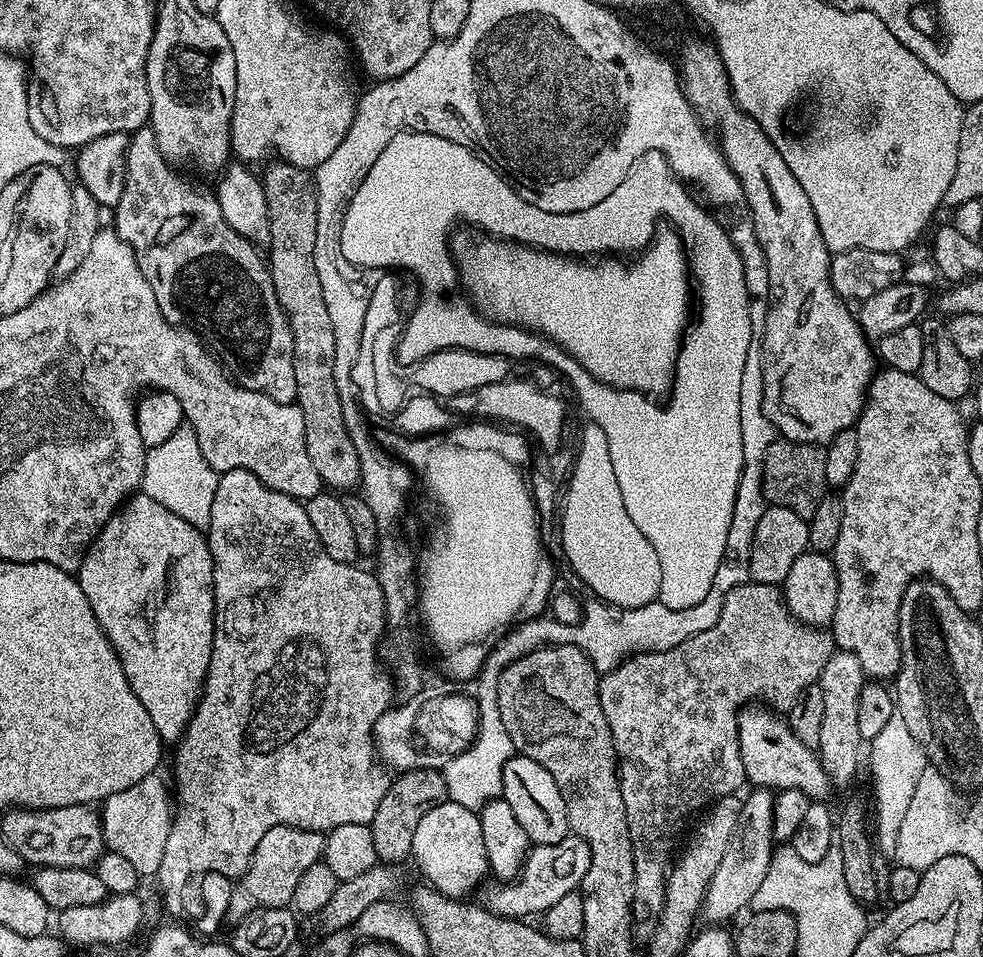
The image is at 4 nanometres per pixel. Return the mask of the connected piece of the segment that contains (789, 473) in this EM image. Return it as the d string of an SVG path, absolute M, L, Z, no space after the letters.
M777 438L770 442L762 462L762 486L769 505L785 507L805 518L818 510L818 502L829 491L826 482L826 454L819 444L799 444L793 440Z

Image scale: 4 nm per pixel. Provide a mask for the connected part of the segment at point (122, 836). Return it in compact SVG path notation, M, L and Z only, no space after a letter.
M160 774L142 778L118 794L110 794L99 809L100 829L104 835L104 846L107 851L122 854L138 870L142 878L155 877L160 865L162 842L168 837L172 823L173 811L170 809L170 788L164 785Z

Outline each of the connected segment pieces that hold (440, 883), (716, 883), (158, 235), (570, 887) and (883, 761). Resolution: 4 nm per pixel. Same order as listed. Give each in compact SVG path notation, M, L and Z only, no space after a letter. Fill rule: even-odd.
M450 799L426 810L418 821L418 830L414 830L411 859L416 860L421 874L425 876L423 879L441 894L453 898L467 897L471 888L479 889L485 883L484 875L487 877L490 872L479 815Z
M756 788L748 797L743 797L734 834L730 834L730 842L726 842L726 851L722 853L718 870L714 870L714 878L710 878L704 895L704 907L700 909L699 919L705 920L705 925L723 925L728 922L724 920L738 915L743 908L747 909L758 890L758 885L762 883L762 878L766 878L766 870L770 870L770 862L774 855L773 801L773 793L767 788Z
M142 127L128 136L126 178L122 198L118 198L114 209L116 235L134 250L142 274L146 282L150 282L150 290L154 290L158 310L162 310L170 323L183 325L184 312L189 312L200 323L199 335L207 341L235 383L246 390L266 394L279 404L293 403L296 399L294 338L290 334L290 322L278 302L265 253L222 218L222 206L218 206L209 189L207 192L202 185L191 184L175 170L158 150L151 127Z
M569 834L562 842L538 844L528 849L520 875L504 883L492 882L483 889L482 904L494 915L510 919L534 918L550 910L554 902L579 889L582 878L590 870L590 846L582 838ZM488 888L488 889L487 889Z
M899 714L890 718L886 726L870 742L872 748L872 772L880 776L876 780L876 804L884 808L880 816L880 840L878 836L878 848L881 853L892 854L895 850L895 840L898 838L898 830L901 829L902 818L909 809L910 798L917 789L918 778L922 772L930 767L926 754L918 742L914 742L914 734L902 722ZM888 776L888 777L884 777Z

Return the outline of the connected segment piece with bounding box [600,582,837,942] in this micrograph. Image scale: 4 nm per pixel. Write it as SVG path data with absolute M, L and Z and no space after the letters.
M749 582L734 586L725 594L724 609L720 612L718 622L714 622L714 626L710 626L710 630L702 630L698 634L690 637L689 640L684 640L681 644L674 646L670 650L662 650L661 652L637 652L635 656L629 656L628 659L623 660L614 670L601 675L600 705L602 706L602 714L606 714L606 722L610 726L610 734L614 738L616 762L620 773L622 802L626 810L628 829L630 830L630 842L632 843L632 853L634 854L632 918L636 923L634 936L637 941L651 941L656 921L660 919L660 915L664 909L664 895L666 894L666 886L668 885L670 861L674 856L671 848L676 844L676 835L684 828L684 819L692 815L695 817L697 813L707 809L713 802L720 800L724 796L739 793L741 791L739 788L742 786L745 787L746 781L744 771L742 770L742 754L738 746L738 716L740 715L741 708L753 702L760 701L767 702L777 713L788 713L794 706L795 700L798 699L798 694L802 694L802 690L806 690L806 686L819 681L826 662L830 662L832 653L835 651L837 651L837 646L836 641L832 638L831 631L825 630L824 628L811 628L810 625L803 624L802 621L797 620L793 616L792 611L788 609L788 604L784 601L783 591L777 585Z

